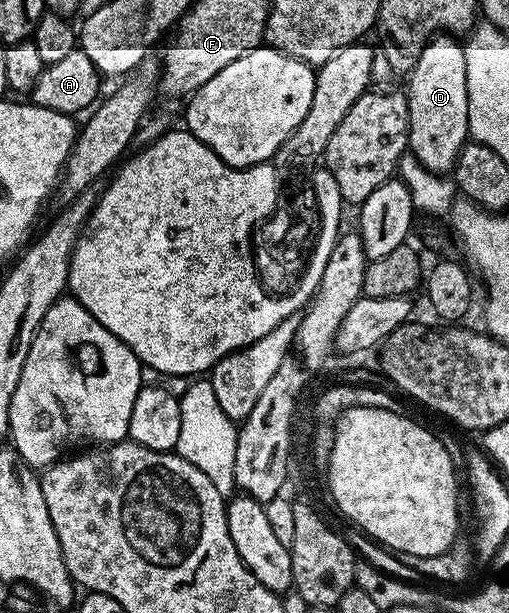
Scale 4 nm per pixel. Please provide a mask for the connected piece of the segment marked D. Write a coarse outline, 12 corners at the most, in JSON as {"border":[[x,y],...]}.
{"border":[[447,34],[407,79],[408,151],[455,168],[470,139],[463,46]]}

